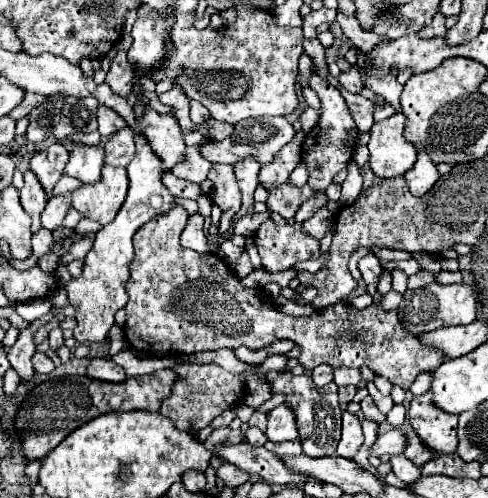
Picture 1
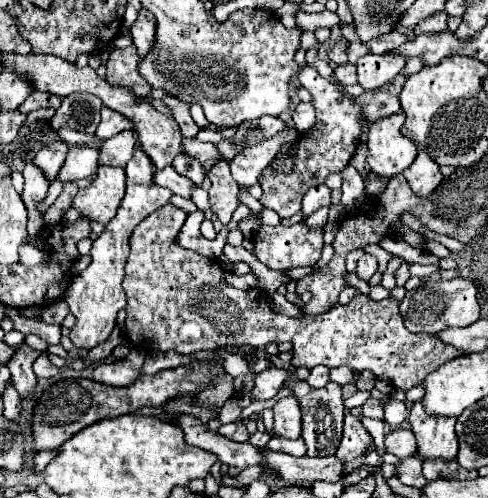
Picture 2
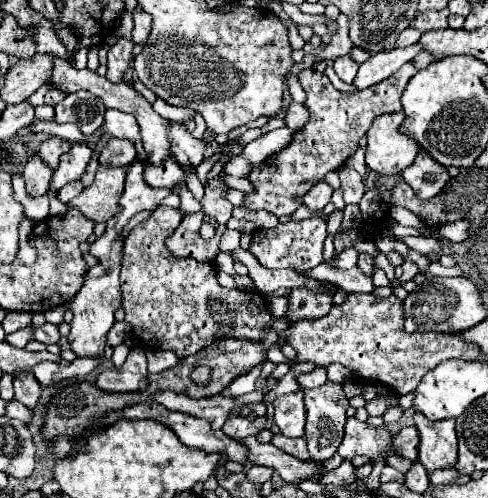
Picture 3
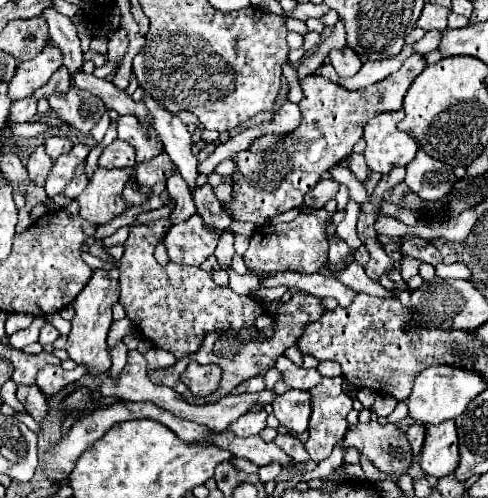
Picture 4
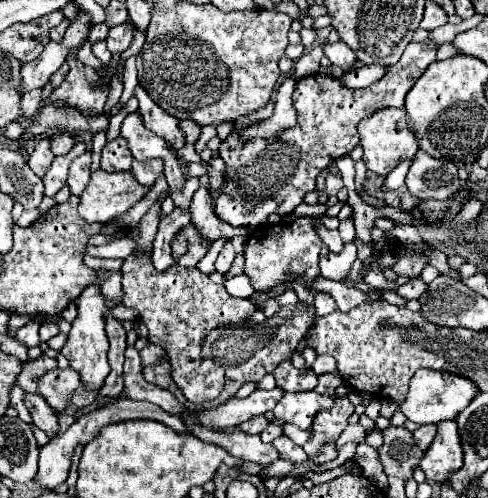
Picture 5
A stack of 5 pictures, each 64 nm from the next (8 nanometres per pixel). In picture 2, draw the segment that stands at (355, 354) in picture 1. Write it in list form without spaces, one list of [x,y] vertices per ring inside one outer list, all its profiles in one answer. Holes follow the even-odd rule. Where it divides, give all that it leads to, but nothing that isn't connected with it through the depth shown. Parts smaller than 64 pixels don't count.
[[[166,204],[164,208],[158,208],[150,216],[146,216],[132,232],[130,236],[130,254],[124,268],[124,280],[122,288],[126,292],[126,338],[134,348],[152,352],[152,350],[174,350],[178,354],[190,354],[200,350],[218,350],[226,346],[240,346],[248,344],[256,350],[262,350],[268,342],[292,342],[294,344],[294,362],[300,366],[314,368],[318,364],[324,364],[328,368],[332,366],[350,366],[356,372],[370,370],[376,378],[390,380],[394,388],[410,390],[418,386],[426,374],[434,372],[440,364],[462,356],[466,352],[460,352],[458,348],[444,344],[434,334],[410,334],[400,316],[400,302],[396,298],[386,298],[380,302],[374,302],[366,294],[356,294],[346,306],[336,304],[330,308],[330,312],[320,316],[300,316],[300,318],[288,318],[270,308],[268,294],[264,290],[236,290],[228,286],[222,278],[222,266],[218,262],[212,262],[208,258],[196,256],[194,252],[184,252],[180,246],[176,246],[176,236],[180,232],[180,226],[186,220],[186,212],[180,208],[174,208],[172,204]]]

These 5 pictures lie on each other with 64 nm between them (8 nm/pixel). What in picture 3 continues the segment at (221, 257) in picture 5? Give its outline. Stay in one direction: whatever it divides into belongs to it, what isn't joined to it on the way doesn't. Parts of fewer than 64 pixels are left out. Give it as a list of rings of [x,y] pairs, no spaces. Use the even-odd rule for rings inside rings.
[[[227,229],[220,240],[220,252],[232,252],[240,245],[241,233],[237,230]]]

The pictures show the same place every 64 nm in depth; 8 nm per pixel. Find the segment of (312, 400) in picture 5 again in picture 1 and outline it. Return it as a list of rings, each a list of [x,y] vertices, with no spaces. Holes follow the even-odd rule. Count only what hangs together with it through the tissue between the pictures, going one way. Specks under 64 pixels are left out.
[[[284,402],[276,406],[268,414],[268,428],[266,436],[272,442],[284,442],[284,440],[296,440],[298,438],[298,426],[296,426],[296,416],[292,408]]]

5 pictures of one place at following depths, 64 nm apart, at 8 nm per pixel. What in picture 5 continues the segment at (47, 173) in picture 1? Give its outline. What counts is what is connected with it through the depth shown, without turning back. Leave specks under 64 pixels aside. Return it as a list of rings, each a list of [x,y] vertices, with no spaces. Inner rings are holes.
[[[58,132],[58,134],[52,136],[52,152],[54,152],[56,156],[68,154],[72,146],[74,146],[72,134],[68,134],[68,132]]]

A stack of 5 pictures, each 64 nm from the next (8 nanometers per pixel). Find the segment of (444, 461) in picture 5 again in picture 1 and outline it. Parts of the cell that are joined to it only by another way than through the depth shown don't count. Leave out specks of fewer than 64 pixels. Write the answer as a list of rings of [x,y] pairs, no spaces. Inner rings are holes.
[[[432,392],[412,398],[408,408],[410,424],[426,448],[430,448],[436,454],[454,454],[458,446],[458,416],[448,416],[446,412],[432,408],[430,398]]]

